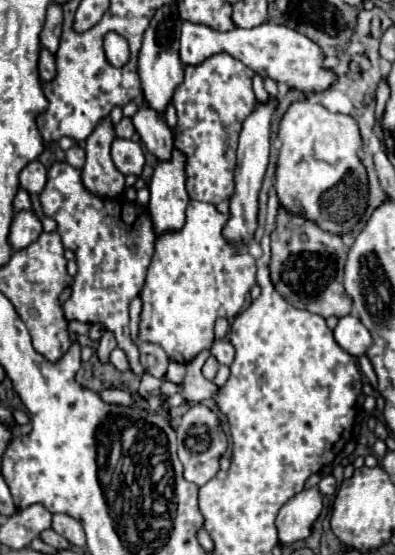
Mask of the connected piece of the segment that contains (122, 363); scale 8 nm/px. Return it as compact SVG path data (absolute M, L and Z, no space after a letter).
M116 348L116 350L112 352L110 362L112 362L112 364L114 364L114 368L116 368L116 370L120 370L120 372L128 372L128 370L130 370L128 356L126 356L126 354L124 354L124 350L120 350L120 348Z

